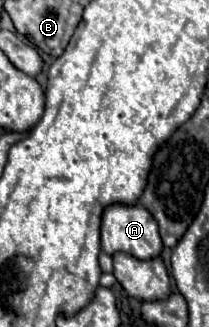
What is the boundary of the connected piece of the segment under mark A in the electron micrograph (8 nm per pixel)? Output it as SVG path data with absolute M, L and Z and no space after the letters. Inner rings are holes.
M111 205L105 209L103 213L103 223L101 223L101 249L107 255L113 253L129 253L135 259L147 261L147 259L155 259L159 257L163 243L157 231L157 221L153 219L153 215L141 207L141 205L133 205L133 207L125 207L125 205Z

